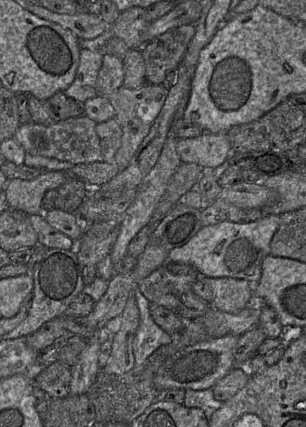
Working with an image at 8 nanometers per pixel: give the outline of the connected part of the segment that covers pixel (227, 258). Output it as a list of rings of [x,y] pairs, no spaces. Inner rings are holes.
[[[265,214],[249,223],[221,223],[203,226],[187,243],[168,252],[167,262],[192,265],[201,276],[232,277],[256,284],[262,273],[262,261],[270,254],[271,239],[280,223],[280,216]]]

